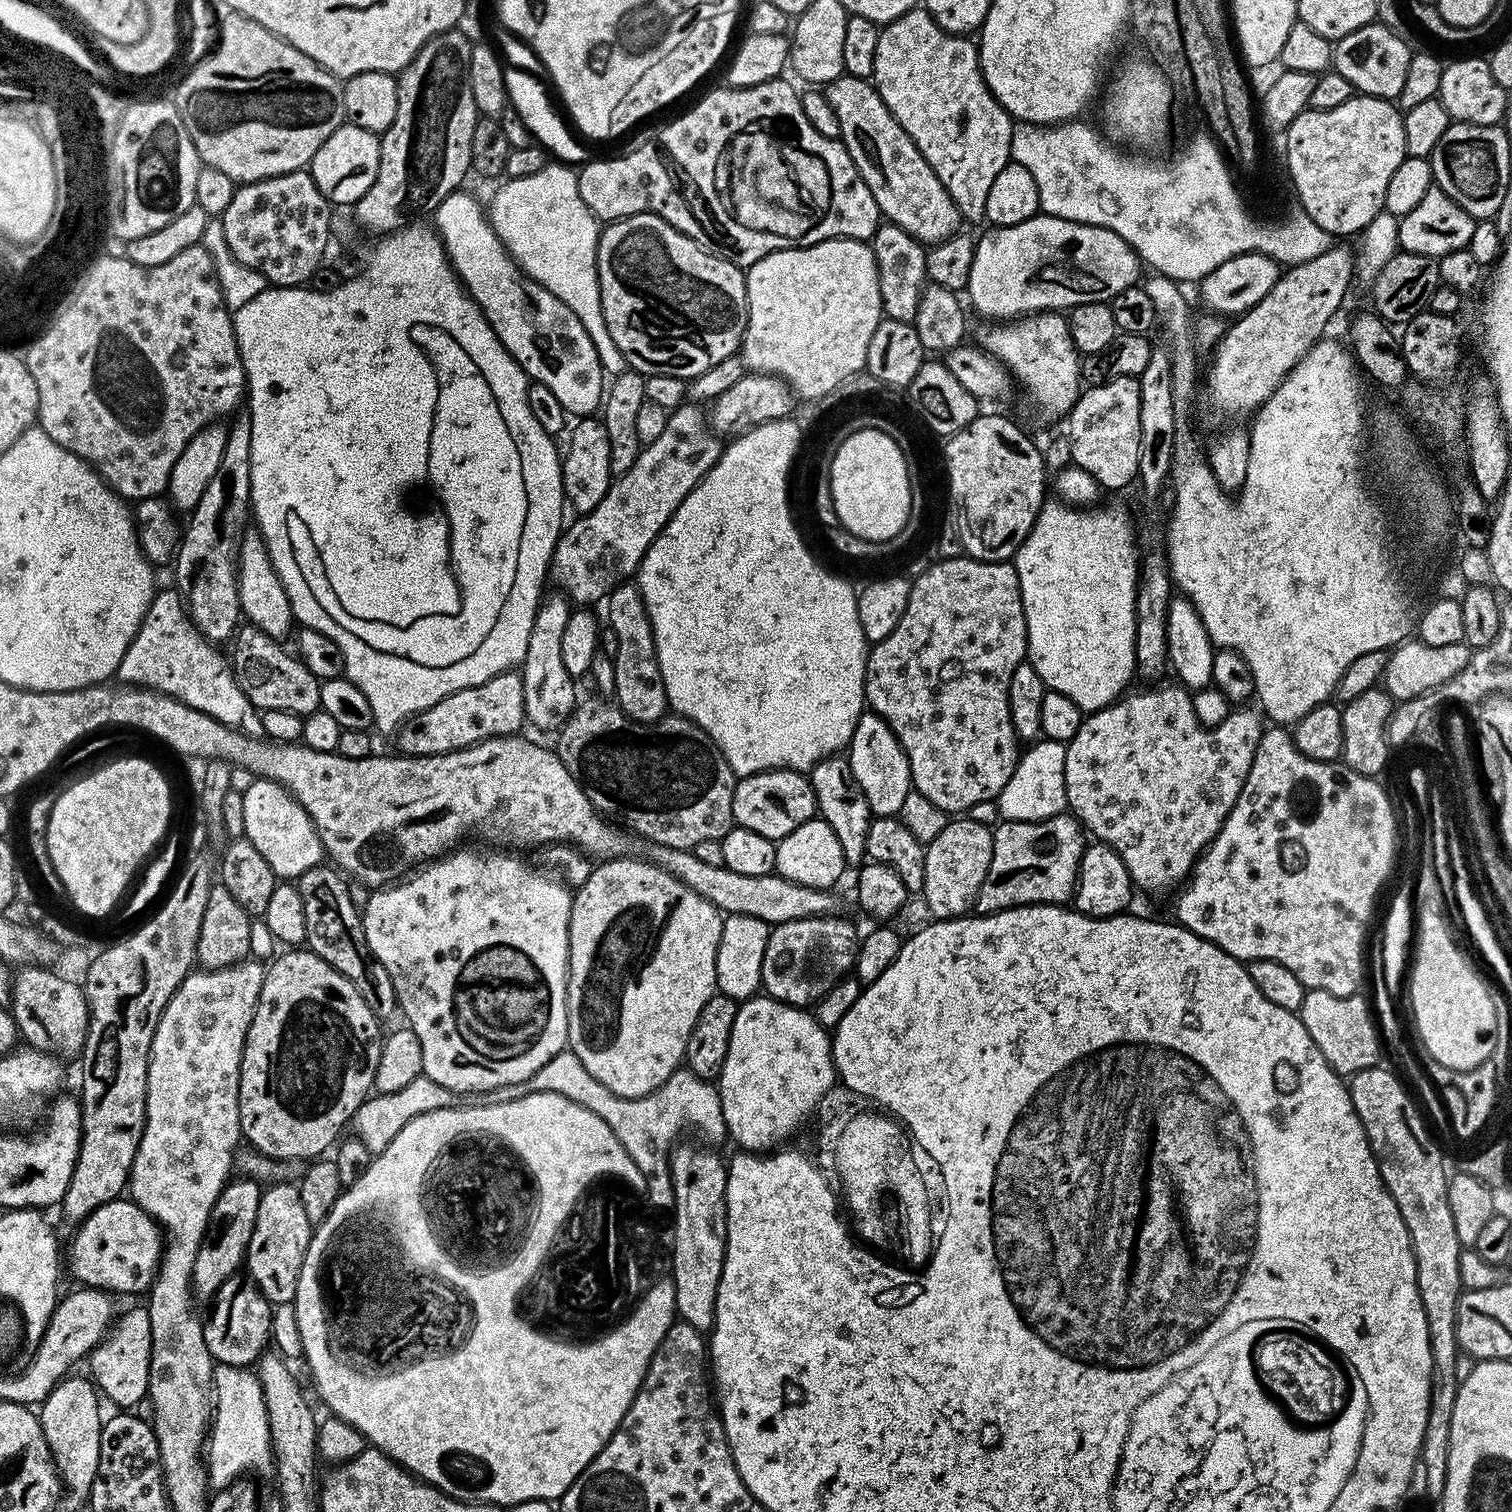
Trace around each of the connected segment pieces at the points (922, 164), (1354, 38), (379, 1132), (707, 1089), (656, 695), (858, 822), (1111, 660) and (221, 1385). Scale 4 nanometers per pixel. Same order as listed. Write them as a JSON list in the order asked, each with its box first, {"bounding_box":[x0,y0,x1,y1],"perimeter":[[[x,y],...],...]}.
[{"bounding_box":[822,74,962,246],"perimeter":[[[845,74],[823,85],[822,91],[830,106],[834,106],[834,114],[838,114],[839,139],[854,166],[858,166],[862,182],[870,186],[870,194],[874,194],[874,202],[878,202],[881,217],[897,224],[924,246],[940,244],[957,235],[961,231],[962,217],[954,198],[950,198],[930,162],[922,158],[910,134],[906,134],[894,114],[890,114],[871,79]]]},{"bounding_box":[1332,22,1413,101],"perimeter":[[[1373,22],[1335,41],[1332,62],[1335,72],[1342,74],[1342,78],[1346,78],[1357,93],[1395,101],[1406,83],[1406,70],[1410,66],[1412,53],[1413,49],[1405,40],[1398,38],[1398,34],[1382,23]]]},{"bounding_box":[350,1074,465,1154],"perimeter":[[[422,1074],[394,1094],[369,1095],[368,1099],[362,1102],[362,1106],[358,1106],[350,1124],[353,1129],[356,1127],[355,1135],[367,1146],[369,1153],[379,1154],[385,1152],[395,1141],[402,1126],[406,1126],[414,1118],[443,1108],[463,1108],[465,1104],[465,1093],[455,1092],[446,1086],[438,1086],[438,1082]]]},{"bounding_box":[486,1050,726,1209],"perimeter":[[[565,1050],[554,1054],[554,1058],[550,1058],[550,1062],[542,1066],[542,1070],[530,1074],[526,1082],[514,1086],[500,1086],[498,1090],[487,1093],[486,1100],[489,1104],[505,1104],[522,1098],[529,1092],[562,1094],[570,1098],[570,1102],[598,1114],[598,1118],[602,1118],[602,1122],[610,1126],[614,1138],[620,1140],[626,1154],[630,1154],[634,1166],[642,1170],[642,1177],[648,1187],[649,1202],[657,1209],[672,1208],[674,1190],[670,1157],[677,1139],[675,1136],[691,1124],[697,1124],[708,1136],[723,1137],[726,1132],[717,1085],[699,1080],[687,1066],[677,1068],[674,1074],[670,1074],[670,1078],[666,1078],[666,1082],[662,1082],[662,1086],[658,1086],[658,1090],[631,1100],[606,1090],[606,1086],[602,1086],[602,1082],[598,1082],[598,1078],[594,1078],[594,1074],[590,1074],[590,1070],[582,1066],[582,1062],[578,1062],[578,1054]]]},{"bounding_box":[606,582,668,721],"perimeter":[[[625,582],[613,587],[606,597],[608,604],[607,623],[618,634],[618,654],[613,659],[615,703],[623,710],[629,721],[660,720],[668,711],[668,699],[662,682],[662,670],[658,666],[654,634],[639,587]]]},{"bounding_box":[810,755,874,866],"perimeter":[[[843,755],[827,756],[819,760],[810,769],[812,788],[816,791],[816,807],[819,819],[824,820],[834,835],[838,837],[838,843],[842,845],[845,865],[860,866],[865,863],[868,856],[866,838],[874,819],[870,806],[866,802],[866,794],[856,785],[847,759]]]},{"bounding_box":[1014,498,1141,714],"perimeter":[[[1056,498],[1045,499],[1030,534],[1014,557],[1026,614],[1027,663],[1038,670],[1045,689],[1072,699],[1084,714],[1119,700],[1136,671],[1136,593],[1141,553],[1127,510],[1098,507],[1069,506]]]},{"bounding_box":[206,1364,272,1489],"perimeter":[[[229,1364],[219,1365],[214,1372],[214,1415],[210,1425],[210,1435],[206,1441],[206,1471],[208,1483],[213,1489],[227,1488],[239,1481],[243,1472],[251,1468],[264,1468],[272,1464],[272,1439],[268,1429],[268,1415],[264,1405],[264,1395],[260,1379],[255,1371],[235,1368]]]}]

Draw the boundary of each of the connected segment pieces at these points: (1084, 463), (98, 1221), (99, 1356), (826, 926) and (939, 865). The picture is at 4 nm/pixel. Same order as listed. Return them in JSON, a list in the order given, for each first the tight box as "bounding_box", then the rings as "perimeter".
[{"bounding_box":[1068,377,1140,488],"perimeter":[[[1137,377],[1114,378],[1105,384],[1094,384],[1085,387],[1080,396],[1074,402],[1074,406],[1068,412],[1068,454],[1073,465],[1086,470],[1096,479],[1099,487],[1124,488],[1131,480],[1137,479],[1139,470],[1139,406],[1140,406],[1140,382]]]},{"bounding_box":[66,1198,162,1294],"perimeter":[[[117,1198],[98,1206],[75,1229],[76,1237],[72,1240],[72,1249],[66,1256],[72,1259],[72,1276],[80,1286],[99,1288],[109,1294],[116,1292],[147,1293],[151,1289],[152,1281],[162,1259],[162,1229],[148,1213],[132,1203],[128,1198]]]},{"bounding_box":[86,1307,152,1410],"perimeter":[[[147,1307],[121,1311],[109,1333],[87,1357],[86,1365],[92,1373],[90,1379],[105,1401],[117,1404],[117,1409],[132,1410],[140,1399],[148,1396],[150,1358],[152,1357],[152,1327]]]},{"bounding_box":[760,915,858,1009],"perimeter":[[[843,915],[834,916],[811,916],[810,918],[798,918],[794,922],[782,922],[775,925],[768,933],[768,941],[766,942],[766,954],[762,958],[762,978],[760,979],[763,991],[771,996],[774,1000],[780,1000],[783,1004],[792,1004],[796,1008],[807,1009],[809,1006],[815,1006],[826,995],[827,992],[835,986],[840,980],[845,979],[853,971],[856,963],[856,949],[858,947],[858,935],[856,936],[856,928],[848,920],[843,920]]]},{"bounding_box":[922,818,993,920],"perimeter":[[[968,818],[949,819],[945,829],[924,850],[926,878],[922,899],[937,920],[965,915],[975,905],[978,890],[990,870],[993,829],[976,820],[964,819]]]}]

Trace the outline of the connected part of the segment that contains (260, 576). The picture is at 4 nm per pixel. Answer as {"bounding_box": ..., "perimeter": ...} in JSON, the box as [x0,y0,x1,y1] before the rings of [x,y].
{"bounding_box":[235,531,294,641],"perimeter":[[[245,531],[240,539],[238,555],[235,558],[237,596],[243,619],[258,630],[270,634],[278,641],[285,639],[288,631],[293,631],[294,617],[292,604],[272,565],[268,548],[259,531]]]}

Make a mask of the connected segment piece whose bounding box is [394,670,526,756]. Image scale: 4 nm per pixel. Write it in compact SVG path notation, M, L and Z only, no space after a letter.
M509 670L490 678L490 682L450 694L417 716L409 716L394 739L403 755L437 756L469 748L491 736L517 735L525 724L524 678L519 671Z

